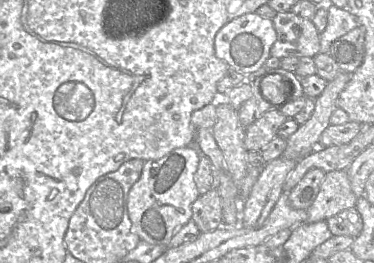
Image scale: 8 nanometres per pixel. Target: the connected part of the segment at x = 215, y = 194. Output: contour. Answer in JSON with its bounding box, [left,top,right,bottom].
[192,189,222,233]

